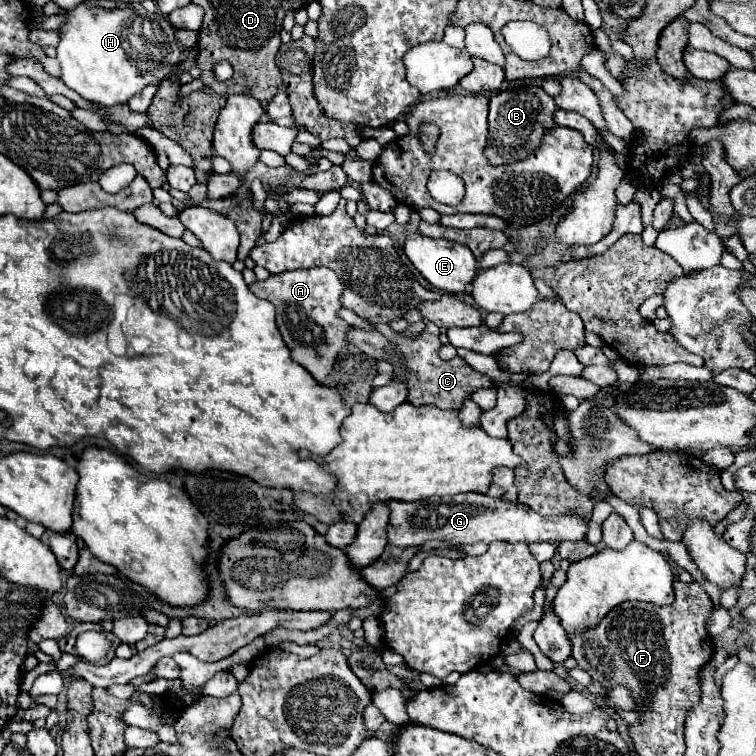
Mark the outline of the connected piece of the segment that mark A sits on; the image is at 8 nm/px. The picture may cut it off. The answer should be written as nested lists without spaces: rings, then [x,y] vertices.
[[[327,267],[285,271],[271,275],[265,281],[255,281],[253,285],[249,285],[249,289],[259,299],[267,299],[275,305],[275,321],[285,345],[291,351],[291,359],[295,359],[319,383],[323,383],[323,379],[333,369],[337,351],[347,345],[347,323],[337,317],[337,309],[341,309],[339,299],[345,289],[337,273]]]

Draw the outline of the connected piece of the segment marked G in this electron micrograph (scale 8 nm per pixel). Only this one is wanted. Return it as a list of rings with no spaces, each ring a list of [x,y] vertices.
[[[479,493],[455,495],[455,497],[429,497],[423,501],[389,501],[391,519],[389,519],[389,543],[397,547],[423,545],[427,541],[449,541],[453,545],[465,543],[561,543],[561,541],[581,541],[587,535],[589,521],[577,515],[559,515],[559,517],[541,517],[529,505],[519,501],[493,499]]]

